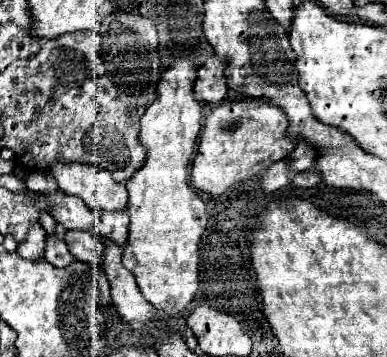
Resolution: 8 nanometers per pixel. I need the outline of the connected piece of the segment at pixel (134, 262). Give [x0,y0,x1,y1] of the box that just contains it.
[122,58,208,316]

